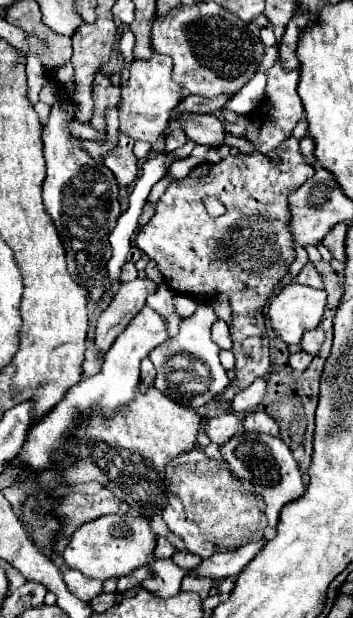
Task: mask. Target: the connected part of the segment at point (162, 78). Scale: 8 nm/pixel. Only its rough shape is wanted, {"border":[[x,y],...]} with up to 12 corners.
{"border":[[167,55],[135,59],[119,131],[157,141],[183,87]]}

